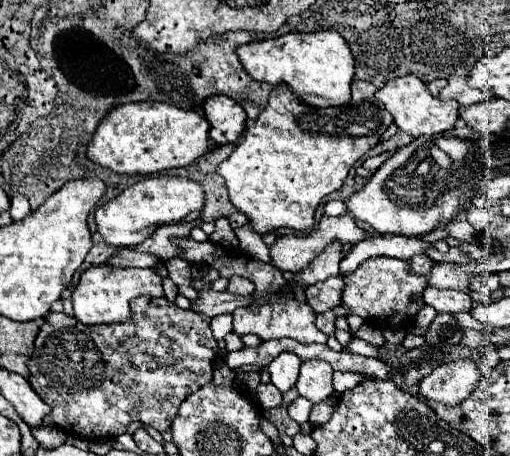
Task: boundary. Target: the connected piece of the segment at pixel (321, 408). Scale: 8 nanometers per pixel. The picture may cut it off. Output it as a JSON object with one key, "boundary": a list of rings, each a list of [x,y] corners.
{"boundary":[[[329,396],[327,400],[323,400],[323,402],[315,404],[315,406],[313,406],[313,412],[311,412],[309,422],[311,422],[313,426],[321,426],[321,424],[325,424],[325,422],[331,418],[331,412],[333,412],[333,402],[335,402],[335,400],[337,400],[335,396]]]}

